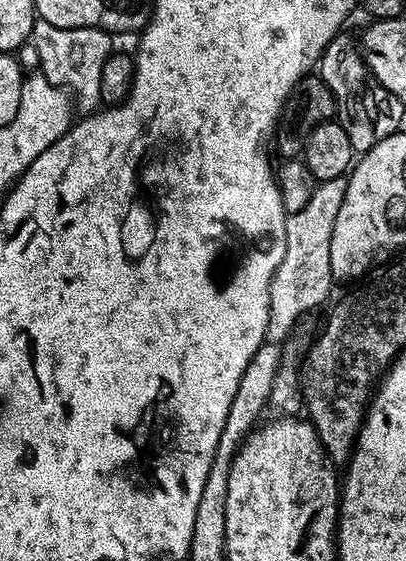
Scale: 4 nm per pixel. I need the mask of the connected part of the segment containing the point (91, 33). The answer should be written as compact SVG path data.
M42 18L33 25L31 41L36 45L40 75L54 86L74 94L75 108L79 114L89 115L101 104L100 71L103 63L113 53L115 36L100 28L60 28Z

